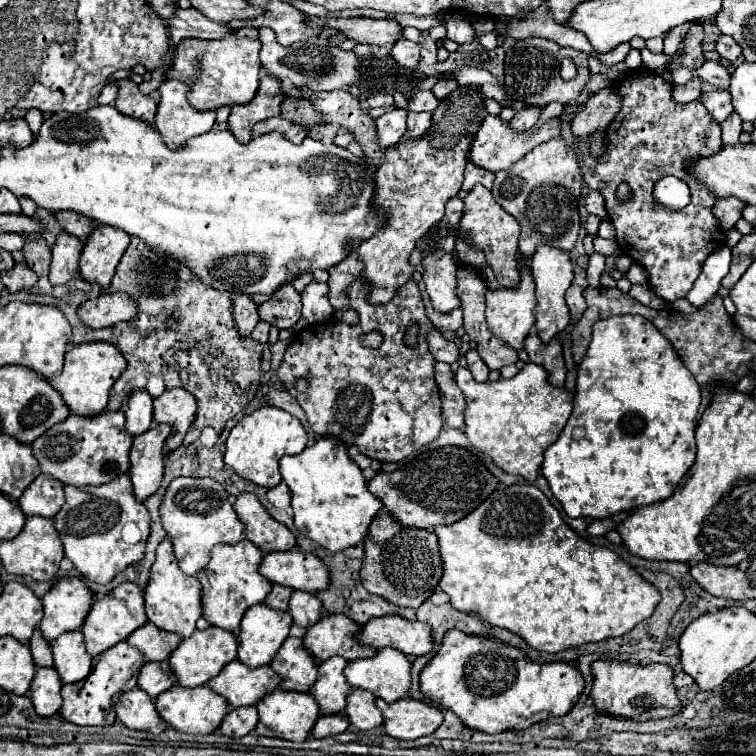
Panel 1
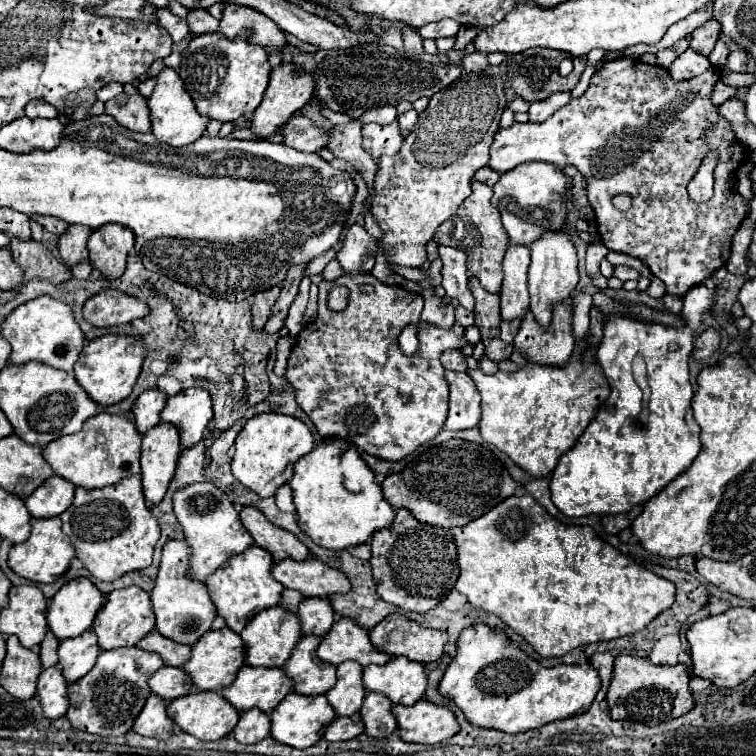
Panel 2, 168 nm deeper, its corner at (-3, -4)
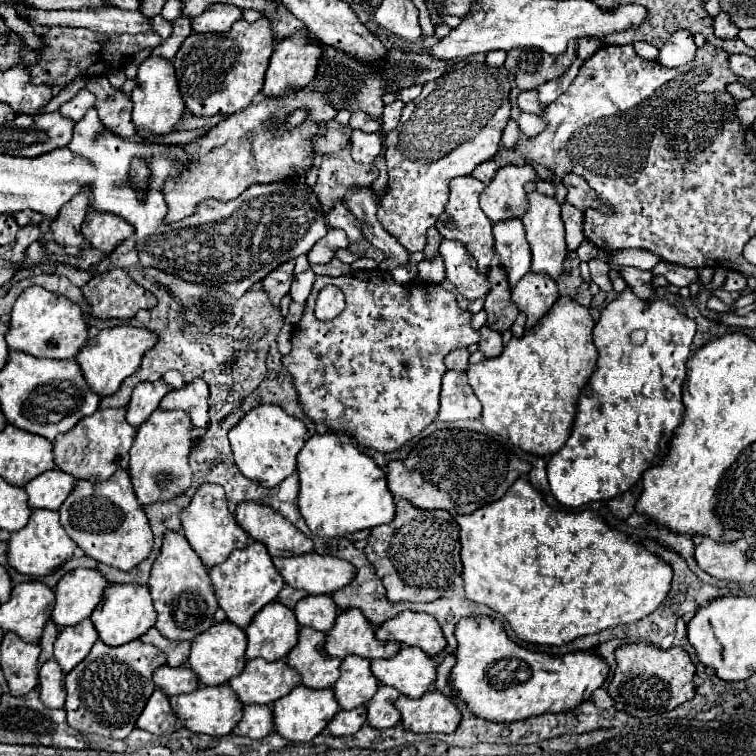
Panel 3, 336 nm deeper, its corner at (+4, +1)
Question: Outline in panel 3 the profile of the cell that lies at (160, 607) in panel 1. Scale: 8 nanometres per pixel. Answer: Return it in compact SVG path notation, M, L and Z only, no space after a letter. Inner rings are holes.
M165 532L161 554L151 568L149 592L157 612L155 628L169 640L193 640L213 624L213 614L219 608L207 568L181 532Z

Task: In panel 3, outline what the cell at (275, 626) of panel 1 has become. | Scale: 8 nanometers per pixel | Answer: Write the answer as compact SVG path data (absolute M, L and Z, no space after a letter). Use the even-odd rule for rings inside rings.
M279 602L263 606L245 628L247 634L247 652L245 658L265 658L281 660L297 644L299 624L295 612Z

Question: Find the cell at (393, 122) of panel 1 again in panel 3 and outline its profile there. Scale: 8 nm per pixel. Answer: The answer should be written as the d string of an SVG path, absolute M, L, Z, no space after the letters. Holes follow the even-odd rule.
M353 130L351 134L351 154L357 162L363 162L363 164L369 164L373 162L381 150L383 150L383 136L379 132L373 132L373 134L365 134L361 130Z

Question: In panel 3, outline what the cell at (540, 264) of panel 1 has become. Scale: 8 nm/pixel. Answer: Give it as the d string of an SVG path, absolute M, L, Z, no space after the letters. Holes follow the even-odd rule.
M529 192L529 210L521 218L525 226L525 236L531 246L531 272L549 274L553 280L557 280L563 274L563 264L567 258L567 244L565 244L565 228L561 222L561 208L555 198L543 196L539 192Z

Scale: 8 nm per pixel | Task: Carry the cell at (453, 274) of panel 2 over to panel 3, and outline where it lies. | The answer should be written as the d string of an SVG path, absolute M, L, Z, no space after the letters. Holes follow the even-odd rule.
M443 240L441 242L441 256L445 262L445 278L463 294L467 300L483 298L489 290L489 282L485 274L477 272L475 258L461 246L461 242Z

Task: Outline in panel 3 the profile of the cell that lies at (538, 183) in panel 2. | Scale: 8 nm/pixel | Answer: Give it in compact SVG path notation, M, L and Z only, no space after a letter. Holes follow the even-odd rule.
M531 164L501 166L479 196L481 210L491 218L491 222L521 218L525 206L529 206L525 186L535 180L537 172Z

